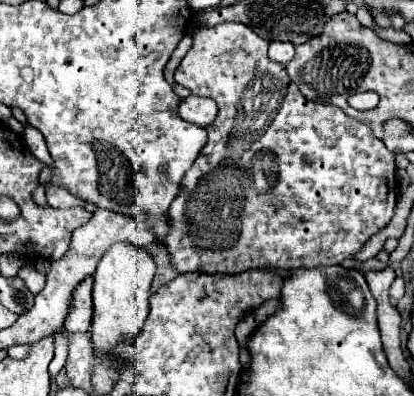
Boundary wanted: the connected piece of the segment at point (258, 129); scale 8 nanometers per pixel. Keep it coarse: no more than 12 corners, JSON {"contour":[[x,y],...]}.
{"contour":[[200,26],[214,98],[170,206],[178,272],[336,266],[394,216],[394,154],[268,40]]}

